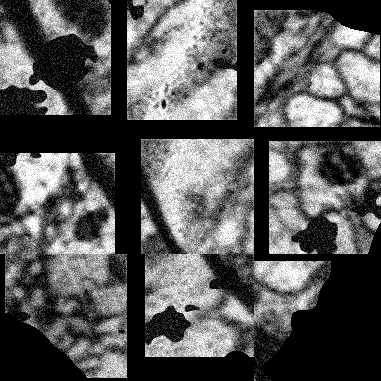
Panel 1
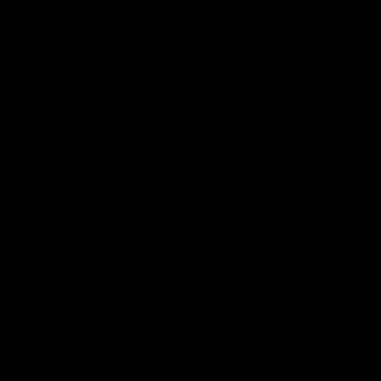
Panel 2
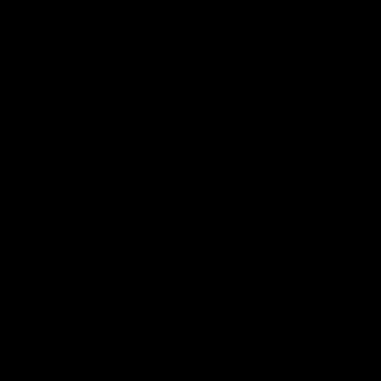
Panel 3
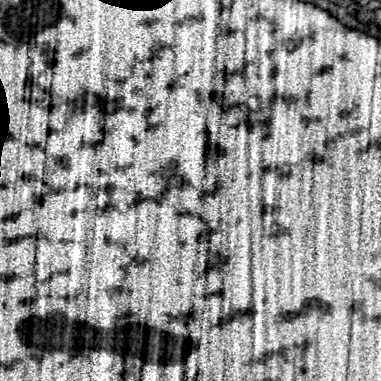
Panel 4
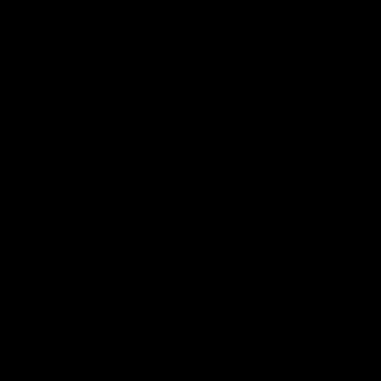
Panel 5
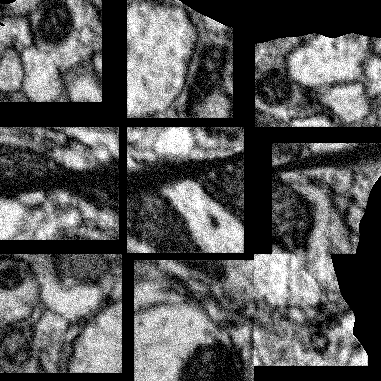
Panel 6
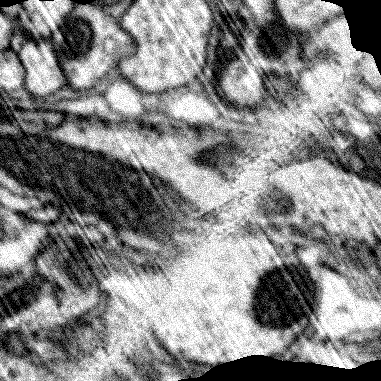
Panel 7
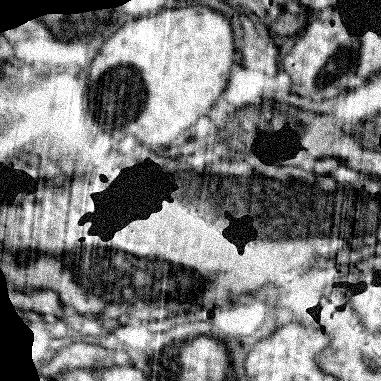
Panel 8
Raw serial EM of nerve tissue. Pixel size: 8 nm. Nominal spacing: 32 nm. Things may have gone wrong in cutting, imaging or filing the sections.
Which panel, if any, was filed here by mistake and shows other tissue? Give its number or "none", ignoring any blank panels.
4

